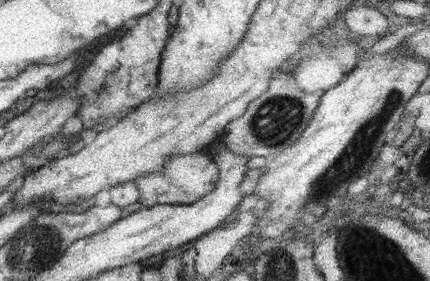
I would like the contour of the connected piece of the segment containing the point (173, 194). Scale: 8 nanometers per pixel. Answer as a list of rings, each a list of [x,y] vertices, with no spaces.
[[[205,153],[175,155],[163,164],[163,168],[157,172],[143,174],[135,178],[140,193],[139,203],[145,208],[163,204],[191,205],[205,194],[211,192],[219,181],[219,169],[210,156]]]

